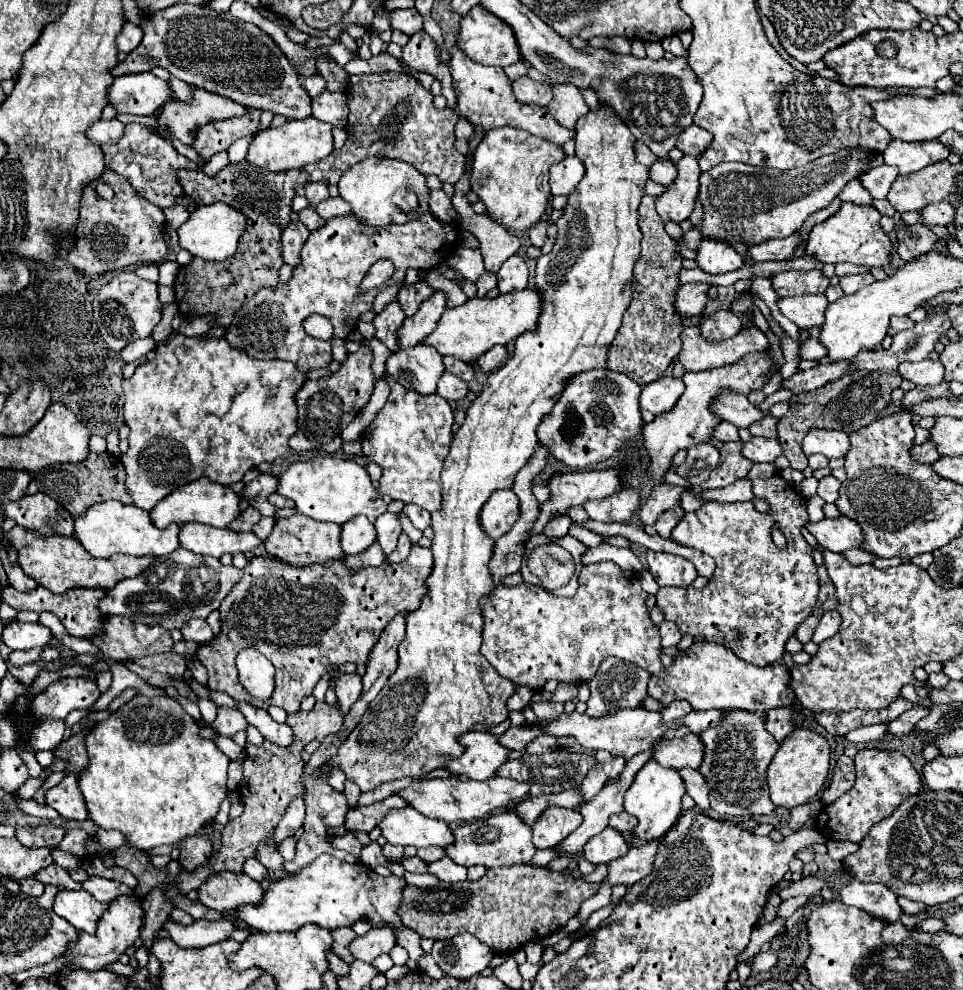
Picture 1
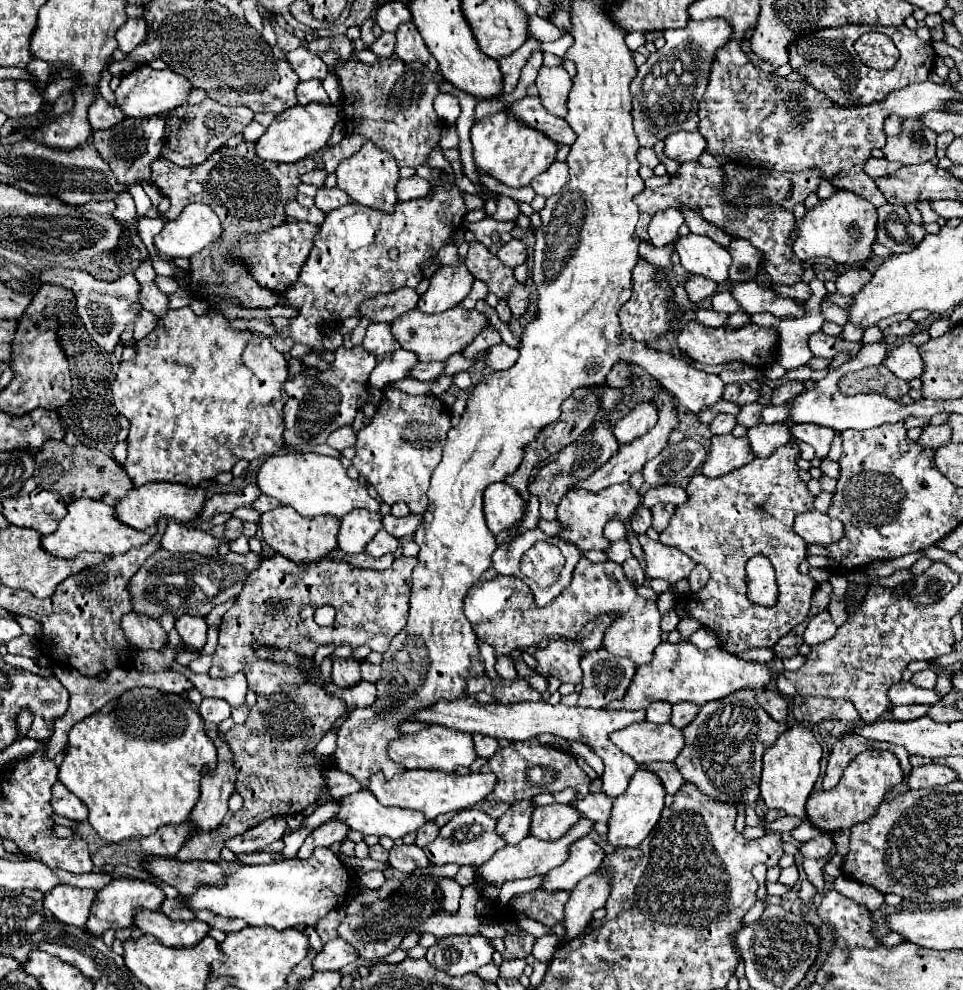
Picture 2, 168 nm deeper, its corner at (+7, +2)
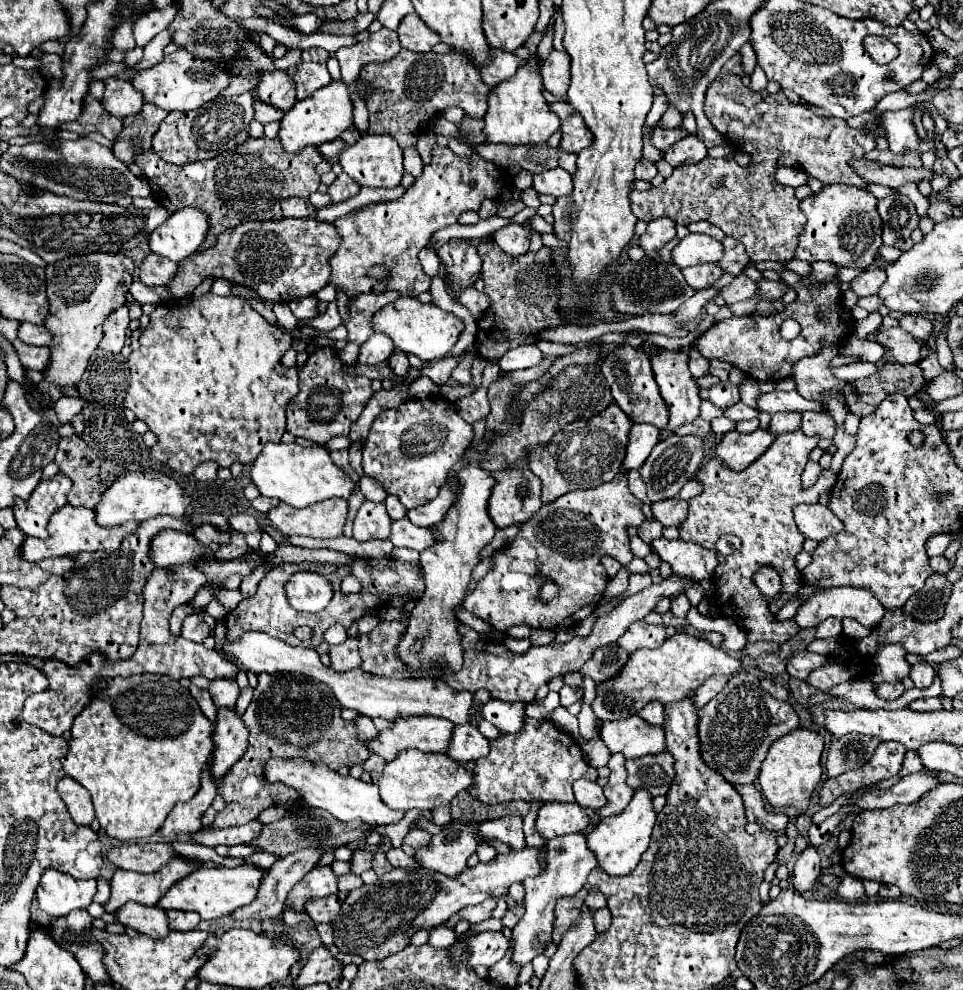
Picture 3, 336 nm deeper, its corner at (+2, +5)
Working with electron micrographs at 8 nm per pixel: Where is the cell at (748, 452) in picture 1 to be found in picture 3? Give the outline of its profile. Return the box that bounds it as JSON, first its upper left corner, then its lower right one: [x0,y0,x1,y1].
[768,413,802,435]

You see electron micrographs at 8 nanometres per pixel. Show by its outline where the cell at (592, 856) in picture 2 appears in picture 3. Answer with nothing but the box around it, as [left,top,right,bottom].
[512,833,596,965]

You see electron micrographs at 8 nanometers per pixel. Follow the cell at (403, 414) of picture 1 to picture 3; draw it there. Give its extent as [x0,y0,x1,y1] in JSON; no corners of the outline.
[362,395,472,509]

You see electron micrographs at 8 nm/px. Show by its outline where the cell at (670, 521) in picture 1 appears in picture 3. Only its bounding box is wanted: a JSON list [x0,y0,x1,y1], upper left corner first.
[652,497,688,527]

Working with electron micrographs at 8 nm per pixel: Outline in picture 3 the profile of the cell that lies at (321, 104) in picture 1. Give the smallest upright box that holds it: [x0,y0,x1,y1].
[294,63,332,99]

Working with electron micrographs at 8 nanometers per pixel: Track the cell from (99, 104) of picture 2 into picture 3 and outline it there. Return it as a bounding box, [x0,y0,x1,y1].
[102,79,144,119]

